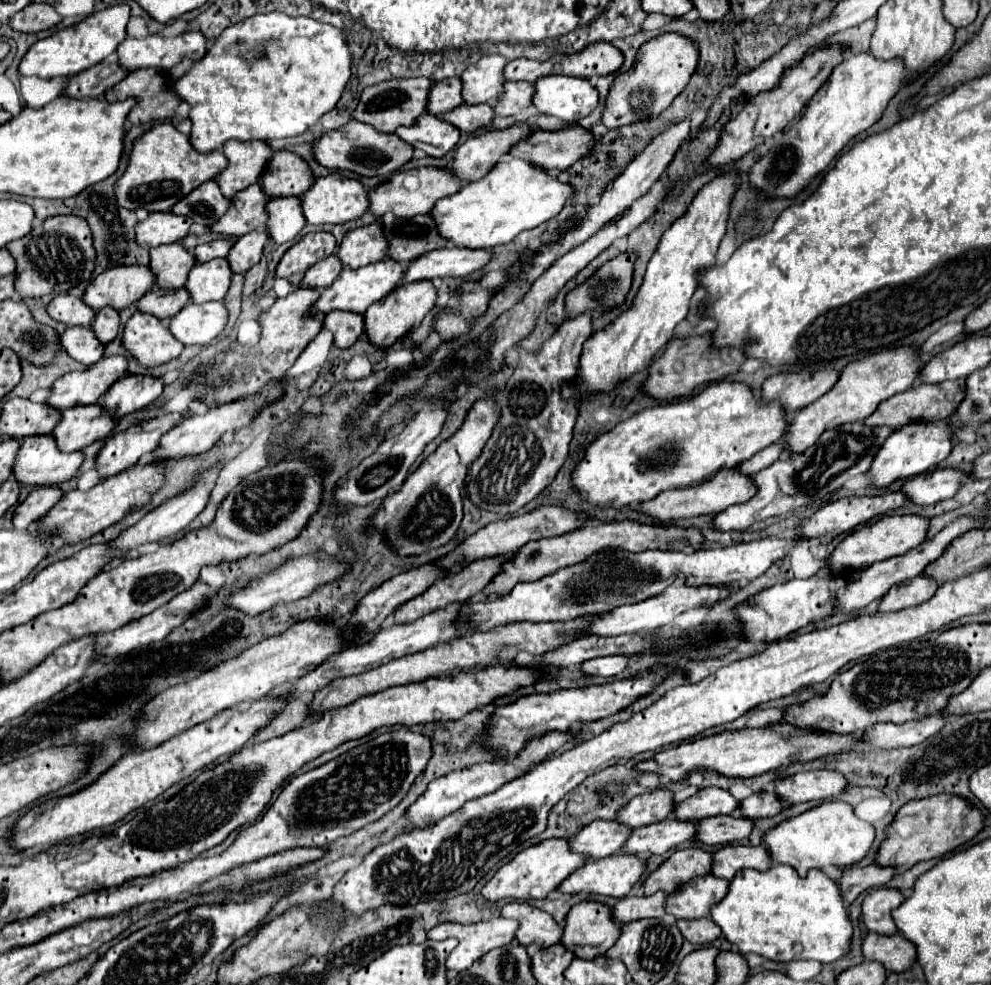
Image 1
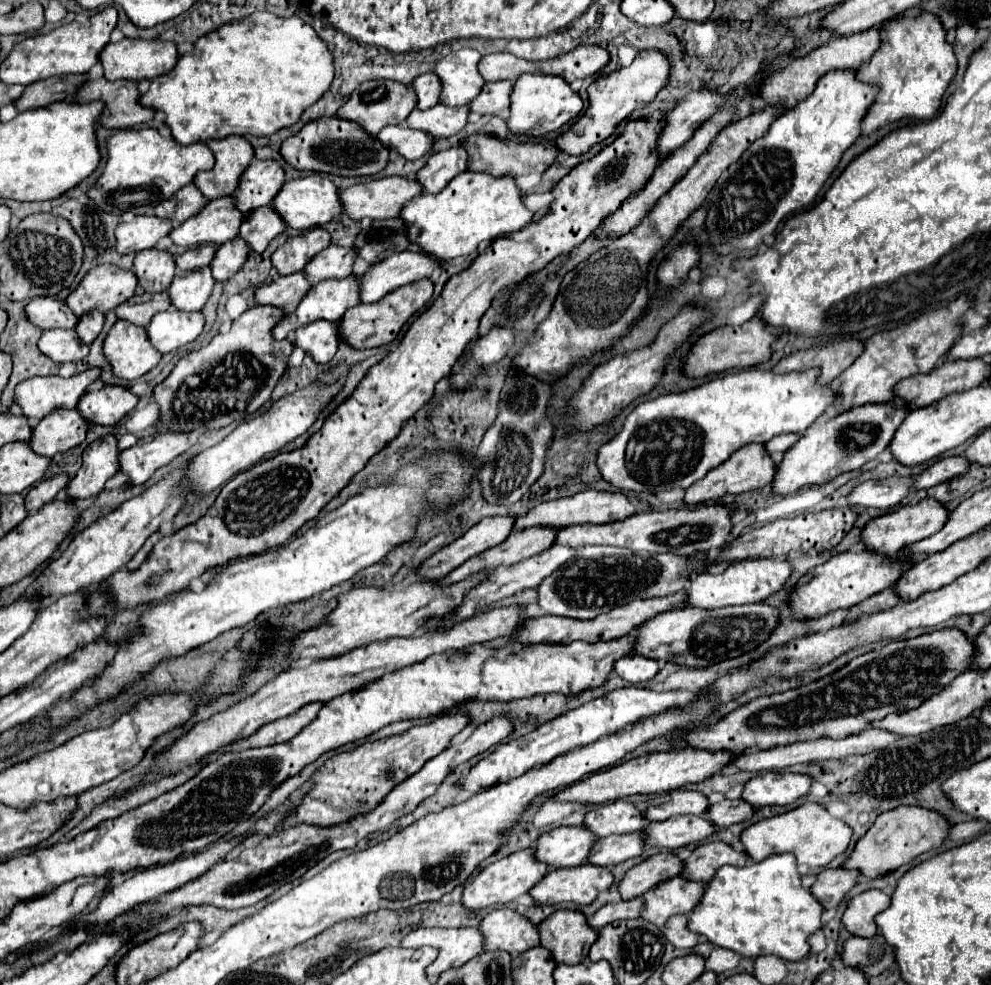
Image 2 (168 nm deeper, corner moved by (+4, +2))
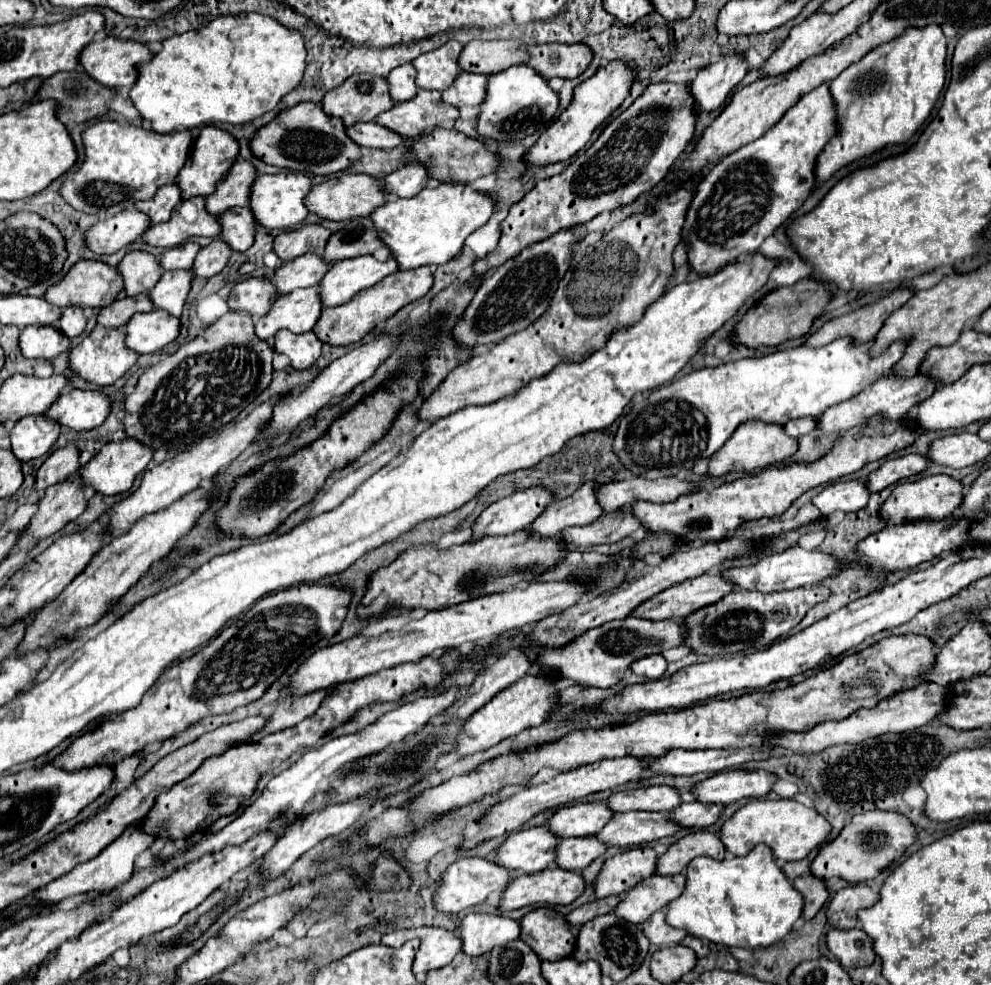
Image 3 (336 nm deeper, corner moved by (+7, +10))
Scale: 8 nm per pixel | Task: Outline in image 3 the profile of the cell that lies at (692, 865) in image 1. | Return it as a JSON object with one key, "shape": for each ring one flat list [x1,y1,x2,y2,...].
{"shape":[[637,847,609,857,597,875,595,897,603,899,625,893,655,873,655,861,657,853,651,847]]}

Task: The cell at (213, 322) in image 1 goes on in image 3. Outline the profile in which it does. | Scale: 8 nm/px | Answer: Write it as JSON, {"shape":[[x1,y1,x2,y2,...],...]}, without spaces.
{"shape":[[153,309,149,313,137,313,125,325,125,345,127,349,143,355,153,353,179,335,179,319]]}

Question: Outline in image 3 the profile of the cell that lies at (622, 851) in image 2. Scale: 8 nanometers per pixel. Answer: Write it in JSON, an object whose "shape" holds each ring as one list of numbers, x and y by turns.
{"shape":[[573,837,563,839,555,847,555,865,567,871,581,871,593,859,603,855,607,845,603,845,597,837]]}

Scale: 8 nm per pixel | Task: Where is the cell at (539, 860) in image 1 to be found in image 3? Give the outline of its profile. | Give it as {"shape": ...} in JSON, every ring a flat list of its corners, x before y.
{"shape":[[463,857,451,863,445,873,441,875,441,883,437,885,437,891,433,893,433,907,441,913,459,913,461,909,473,907,477,903,483,903,489,893,503,891,509,883,507,869,499,869,499,865,491,865,487,859,479,857]]}

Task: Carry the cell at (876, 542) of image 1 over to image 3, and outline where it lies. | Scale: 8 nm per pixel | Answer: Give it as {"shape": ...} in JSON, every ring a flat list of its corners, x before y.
{"shape":[[931,475,923,477,913,483,897,485,891,493,891,497,885,501,881,509,881,517,885,517,887,523,909,523,909,521,931,521,931,519,943,519,951,515,959,505,963,503,963,483,949,477,949,475]]}

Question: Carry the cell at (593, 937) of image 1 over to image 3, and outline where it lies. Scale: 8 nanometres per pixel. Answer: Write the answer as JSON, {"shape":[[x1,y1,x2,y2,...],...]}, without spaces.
{"shape":[[533,909,521,921,521,939,535,949,543,961,559,961,573,953,579,929,567,925,565,917,551,909]]}

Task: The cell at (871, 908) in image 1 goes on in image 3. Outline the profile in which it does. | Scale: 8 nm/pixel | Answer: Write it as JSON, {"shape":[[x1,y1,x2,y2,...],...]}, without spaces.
{"shape":[[853,885,839,889,829,907,827,921,835,929,853,929,857,925,857,911,863,907,871,907,877,901,877,893,873,893,867,885]]}

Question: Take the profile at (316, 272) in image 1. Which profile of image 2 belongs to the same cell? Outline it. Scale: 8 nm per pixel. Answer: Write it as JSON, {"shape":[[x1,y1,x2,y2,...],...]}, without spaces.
{"shape":[[298,271,286,277,278,277,276,281,262,285,256,291,258,305,274,305,284,309,284,313,292,313,302,297,310,291,310,281,306,281,306,273]]}

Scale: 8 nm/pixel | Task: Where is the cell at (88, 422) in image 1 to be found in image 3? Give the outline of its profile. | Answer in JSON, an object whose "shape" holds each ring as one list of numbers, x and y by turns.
{"shape":[[33,415,23,417,21,421,15,423,15,427,9,433,11,451,23,463,37,459,51,449,51,445,59,437,59,431,61,427,47,417,37,419,33,419]]}

